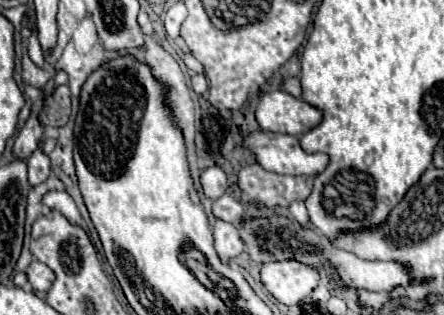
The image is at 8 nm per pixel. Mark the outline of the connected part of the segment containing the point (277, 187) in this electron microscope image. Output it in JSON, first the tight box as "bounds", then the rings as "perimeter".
{"bounds":[239,164,313,206],"perimeter":[[[257,164],[245,166],[239,172],[243,202],[257,202],[265,206],[289,206],[293,200],[305,200],[313,188],[313,178],[303,176],[303,182],[295,180],[295,176],[267,172]]]}

